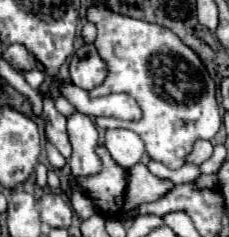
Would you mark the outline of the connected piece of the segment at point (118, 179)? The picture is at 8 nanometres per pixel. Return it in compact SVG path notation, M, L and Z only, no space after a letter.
M97 146L95 152L101 160L101 170L91 176L79 176L77 182L103 218L121 220L127 194L127 170L115 164L105 146Z

